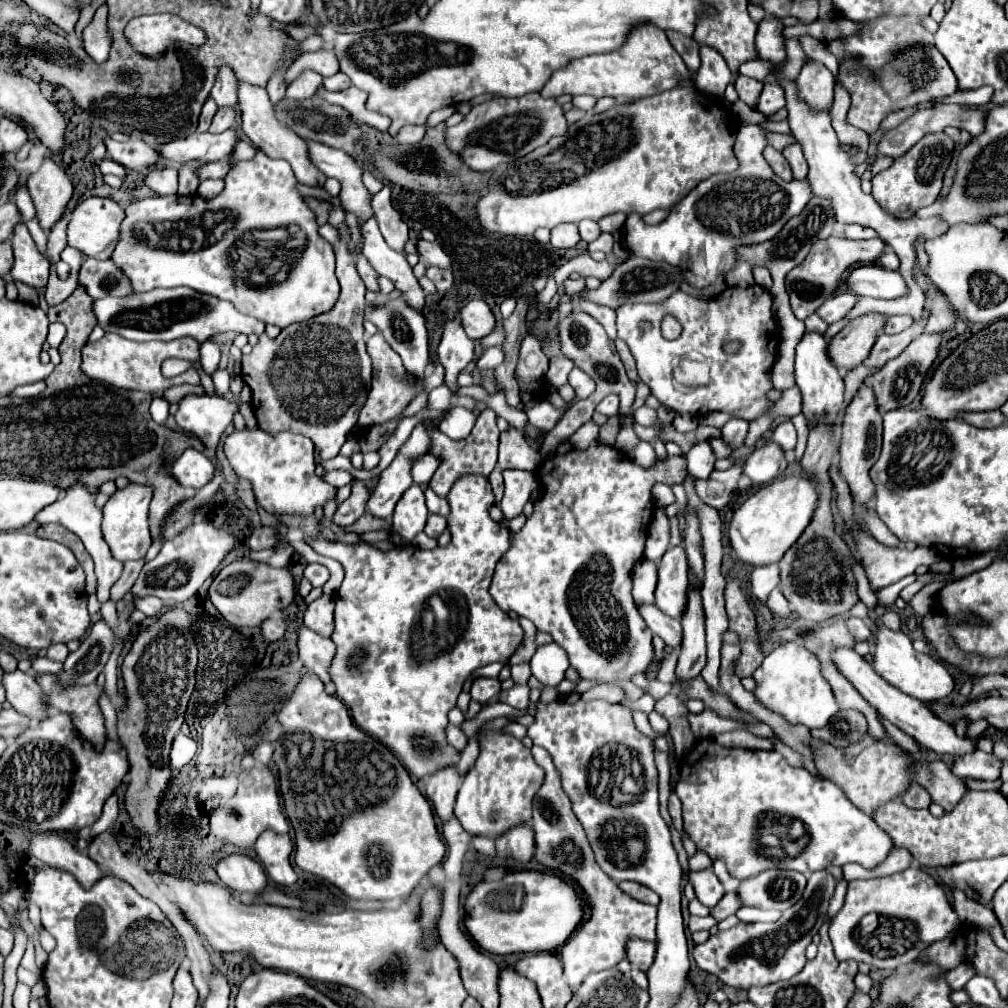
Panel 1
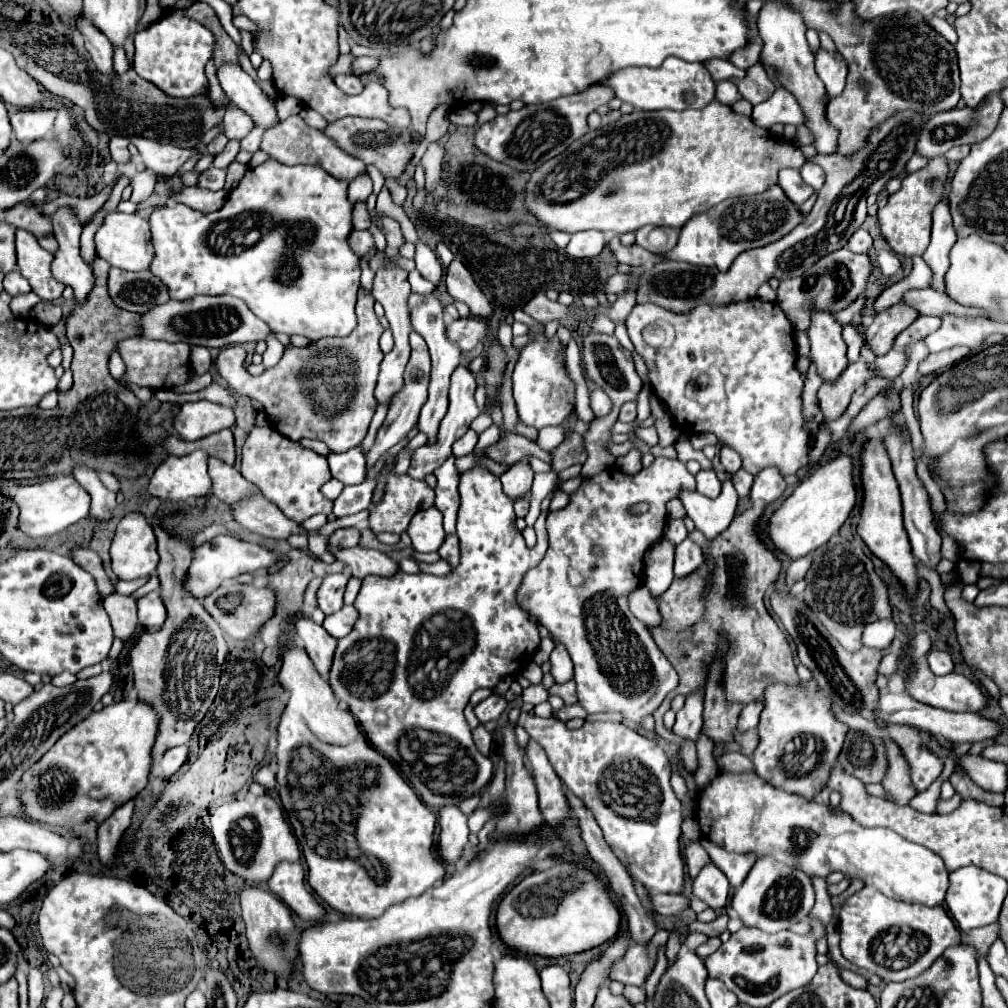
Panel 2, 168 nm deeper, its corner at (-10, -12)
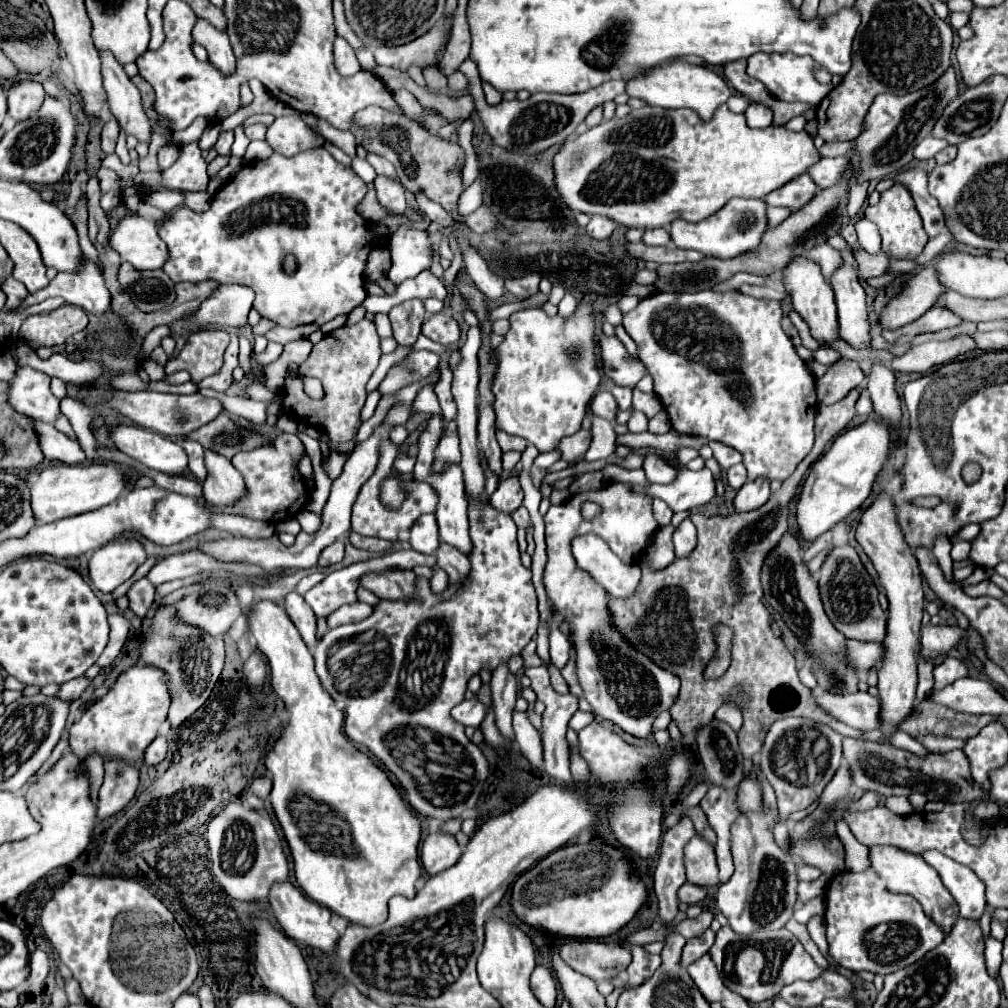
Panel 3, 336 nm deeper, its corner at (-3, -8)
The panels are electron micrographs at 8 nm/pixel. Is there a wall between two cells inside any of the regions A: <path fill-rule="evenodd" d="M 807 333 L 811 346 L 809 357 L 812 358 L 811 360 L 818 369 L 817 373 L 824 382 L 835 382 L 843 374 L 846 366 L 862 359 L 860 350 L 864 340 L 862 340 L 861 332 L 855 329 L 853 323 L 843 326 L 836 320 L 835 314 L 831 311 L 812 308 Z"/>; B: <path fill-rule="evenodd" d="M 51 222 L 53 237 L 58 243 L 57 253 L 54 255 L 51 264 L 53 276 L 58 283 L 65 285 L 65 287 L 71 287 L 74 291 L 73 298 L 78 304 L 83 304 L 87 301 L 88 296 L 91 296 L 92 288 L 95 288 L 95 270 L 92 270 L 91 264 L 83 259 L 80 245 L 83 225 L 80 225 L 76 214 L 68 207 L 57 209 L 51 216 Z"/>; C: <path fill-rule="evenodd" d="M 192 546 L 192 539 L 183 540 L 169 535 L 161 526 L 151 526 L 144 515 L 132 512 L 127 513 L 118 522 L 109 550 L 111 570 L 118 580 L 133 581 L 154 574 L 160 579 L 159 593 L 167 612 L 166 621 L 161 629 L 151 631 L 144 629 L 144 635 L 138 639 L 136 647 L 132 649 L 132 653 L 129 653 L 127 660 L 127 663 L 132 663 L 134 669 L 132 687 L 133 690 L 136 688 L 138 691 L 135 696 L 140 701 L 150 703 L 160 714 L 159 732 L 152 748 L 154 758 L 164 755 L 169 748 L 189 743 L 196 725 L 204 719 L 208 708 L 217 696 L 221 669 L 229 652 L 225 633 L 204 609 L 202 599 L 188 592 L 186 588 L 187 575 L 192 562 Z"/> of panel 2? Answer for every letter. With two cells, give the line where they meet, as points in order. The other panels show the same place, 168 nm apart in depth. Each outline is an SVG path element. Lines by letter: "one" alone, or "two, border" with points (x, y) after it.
A: two, border (843, 326), (842, 337), (846, 345), (846, 358), (849, 363)
B: one
C: two, border (154, 527), (152, 530), (156, 538), (158, 556), (156, 573)

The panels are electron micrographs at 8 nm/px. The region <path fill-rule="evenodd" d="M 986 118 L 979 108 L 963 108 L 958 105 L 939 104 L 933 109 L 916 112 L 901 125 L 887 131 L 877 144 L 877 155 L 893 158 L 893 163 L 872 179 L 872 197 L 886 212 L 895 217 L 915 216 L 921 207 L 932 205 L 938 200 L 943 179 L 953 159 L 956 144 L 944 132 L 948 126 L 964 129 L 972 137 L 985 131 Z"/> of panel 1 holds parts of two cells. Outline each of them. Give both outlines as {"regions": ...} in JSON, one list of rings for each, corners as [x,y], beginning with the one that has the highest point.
{"regions":[[[[947,104],[935,105],[933,109],[916,112],[909,120],[902,122],[902,124],[895,127],[895,129],[887,131],[877,144],[877,155],[890,158],[901,157],[903,153],[910,150],[910,148],[912,148],[915,143],[918,143],[922,137],[925,137],[925,135],[939,133],[939,131],[944,131],[948,126],[964,129],[966,132],[970,133],[973,138],[978,137],[978,135],[984,133],[985,125],[986,118],[979,108],[963,108],[958,105]]],[[[944,131],[925,135],[901,157],[893,158],[888,169],[871,176],[872,197],[882,209],[895,217],[915,216],[919,208],[932,205],[941,195],[944,174],[953,159],[955,148],[955,142]]]]}

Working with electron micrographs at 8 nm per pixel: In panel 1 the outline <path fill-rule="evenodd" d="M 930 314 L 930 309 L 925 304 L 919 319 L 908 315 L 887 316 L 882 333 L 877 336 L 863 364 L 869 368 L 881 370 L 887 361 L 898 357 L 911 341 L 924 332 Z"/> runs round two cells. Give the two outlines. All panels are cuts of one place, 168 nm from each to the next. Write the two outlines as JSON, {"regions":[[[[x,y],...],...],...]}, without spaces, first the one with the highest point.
{"regions":[[[[925,304],[921,318],[913,318],[912,326],[908,329],[894,336],[880,333],[863,364],[869,368],[881,370],[881,367],[884,367],[887,361],[898,357],[911,341],[924,332],[930,314],[930,309]]],[[[908,315],[887,316],[883,326],[882,333],[894,336],[912,326],[913,318]]]]}

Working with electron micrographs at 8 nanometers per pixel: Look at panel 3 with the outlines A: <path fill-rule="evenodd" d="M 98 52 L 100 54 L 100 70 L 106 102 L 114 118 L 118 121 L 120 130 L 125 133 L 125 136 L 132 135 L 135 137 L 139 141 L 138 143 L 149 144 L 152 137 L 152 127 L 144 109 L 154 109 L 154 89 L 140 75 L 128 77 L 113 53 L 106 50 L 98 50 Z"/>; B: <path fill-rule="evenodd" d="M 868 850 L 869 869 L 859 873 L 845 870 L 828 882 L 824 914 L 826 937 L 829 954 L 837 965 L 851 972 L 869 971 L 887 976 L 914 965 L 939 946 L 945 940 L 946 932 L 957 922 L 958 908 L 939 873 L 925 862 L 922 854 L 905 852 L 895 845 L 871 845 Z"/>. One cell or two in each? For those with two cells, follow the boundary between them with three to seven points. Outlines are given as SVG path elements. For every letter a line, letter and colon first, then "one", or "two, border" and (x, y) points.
A: two, border (130, 77), (129, 79), (139, 91), (141, 105), (144, 108)
B: two, border (869, 868), (891, 892), (906, 893), (912, 896), (921, 905), (924, 912), (945, 932)

